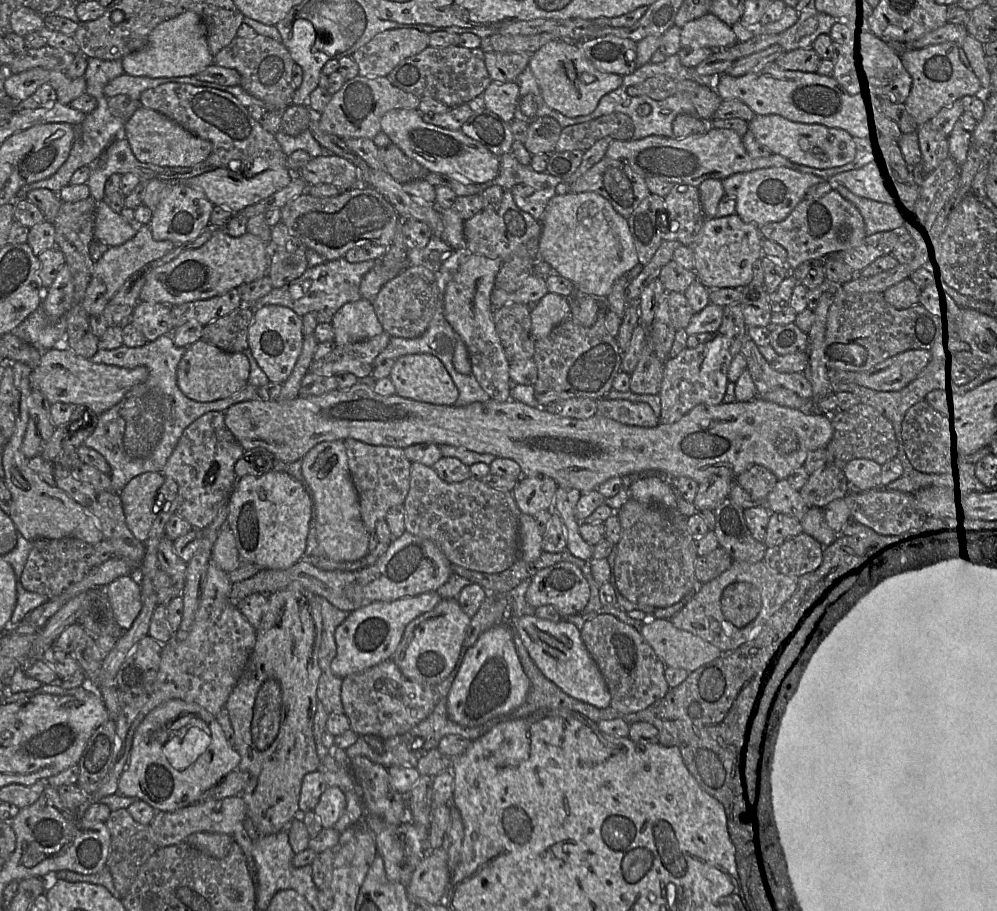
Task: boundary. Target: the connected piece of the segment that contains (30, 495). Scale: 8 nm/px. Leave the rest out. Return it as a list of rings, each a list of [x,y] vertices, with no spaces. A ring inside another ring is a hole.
[[[6,362],[14,374],[14,401],[11,405],[15,415],[15,430],[1,449],[4,480],[11,493],[12,505],[10,518],[17,531],[28,541],[37,539],[76,538],[93,546],[103,540],[101,529],[96,519],[66,492],[56,486],[50,486],[28,466],[28,459],[21,451],[22,441],[29,420],[29,398],[31,369],[21,362]]]

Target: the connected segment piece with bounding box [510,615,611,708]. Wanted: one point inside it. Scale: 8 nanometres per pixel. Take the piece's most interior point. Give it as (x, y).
(557, 649)

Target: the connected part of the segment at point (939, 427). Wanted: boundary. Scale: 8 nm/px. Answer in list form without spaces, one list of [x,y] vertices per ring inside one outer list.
[[[925,400],[911,406],[901,423],[902,447],[911,466],[927,474],[946,474],[959,466],[950,421]]]

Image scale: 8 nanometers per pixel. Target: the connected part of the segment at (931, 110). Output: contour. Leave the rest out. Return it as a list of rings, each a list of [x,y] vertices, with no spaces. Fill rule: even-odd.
[[[946,42],[922,49],[907,50],[900,56],[903,66],[913,80],[905,105],[919,126],[930,122],[941,109],[955,101],[967,95],[976,96],[981,91],[980,80],[973,70],[962,62],[959,49],[956,42]]]

